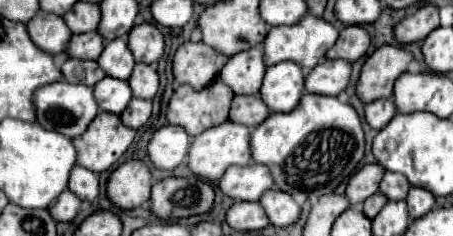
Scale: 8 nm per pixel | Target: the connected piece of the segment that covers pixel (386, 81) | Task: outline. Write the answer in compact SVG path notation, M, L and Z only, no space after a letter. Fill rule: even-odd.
M383 45L379 47L361 69L361 77L357 83L357 95L363 103L369 103L379 97L391 97L393 85L401 73L407 71L413 61L413 53L403 47Z

